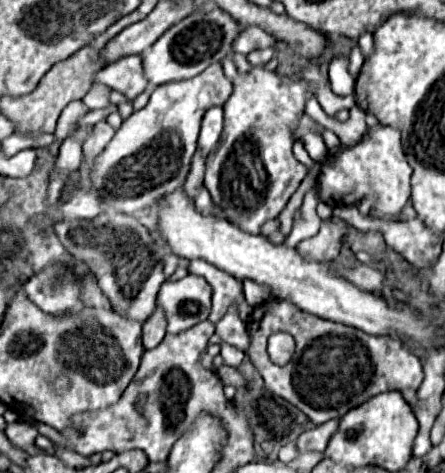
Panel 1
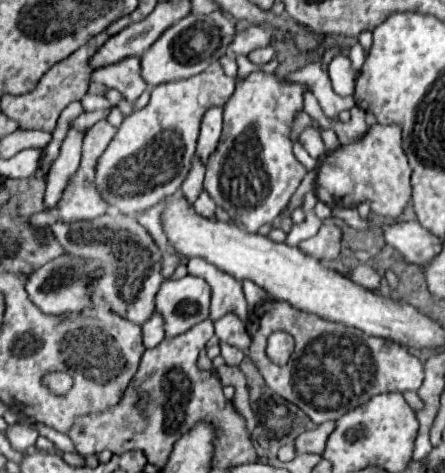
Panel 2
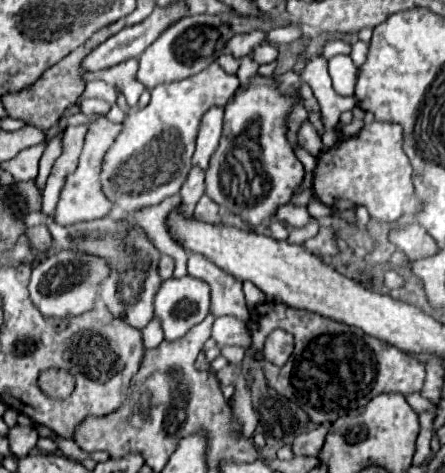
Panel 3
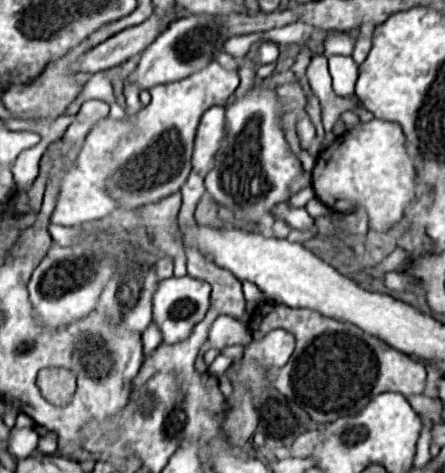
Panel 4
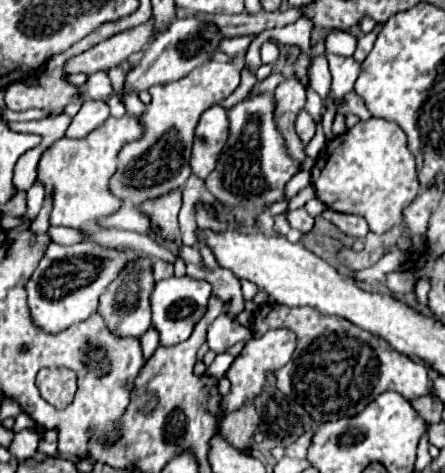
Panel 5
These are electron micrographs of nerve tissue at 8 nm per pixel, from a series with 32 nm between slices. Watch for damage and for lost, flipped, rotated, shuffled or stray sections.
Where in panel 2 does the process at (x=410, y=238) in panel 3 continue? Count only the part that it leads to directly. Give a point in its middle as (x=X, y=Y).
(x=417, y=245)

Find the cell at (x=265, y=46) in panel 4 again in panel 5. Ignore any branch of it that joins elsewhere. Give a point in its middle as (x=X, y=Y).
(x=269, y=53)

